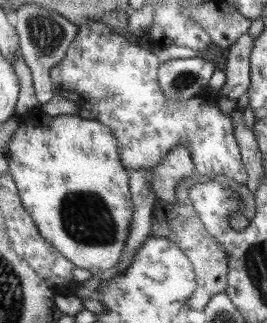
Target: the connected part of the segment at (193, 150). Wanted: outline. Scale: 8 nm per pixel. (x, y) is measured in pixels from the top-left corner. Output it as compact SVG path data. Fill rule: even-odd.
M91 21L78 26L79 32L73 45L61 61L61 64L51 69L56 94L76 103L79 109L92 112L93 118L109 126L117 138L119 154L128 169L151 168L167 155L177 144L185 144L196 166L195 172L204 176L228 176L234 182L246 185L249 173L241 158L240 144L236 137L236 124L233 122L233 112L222 112L217 98L210 98L207 89L188 100L170 100L161 91L157 81L162 63L152 49L146 49L132 44L124 38L122 32L110 29L104 22Z

